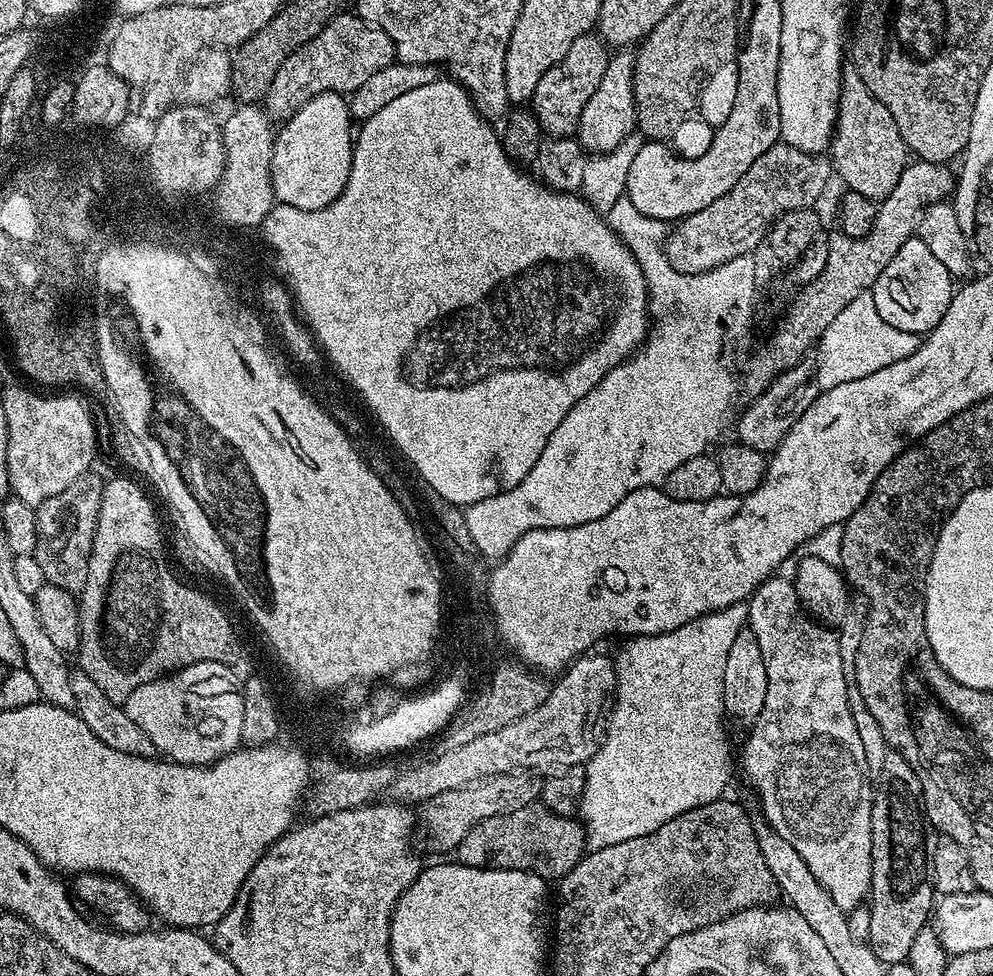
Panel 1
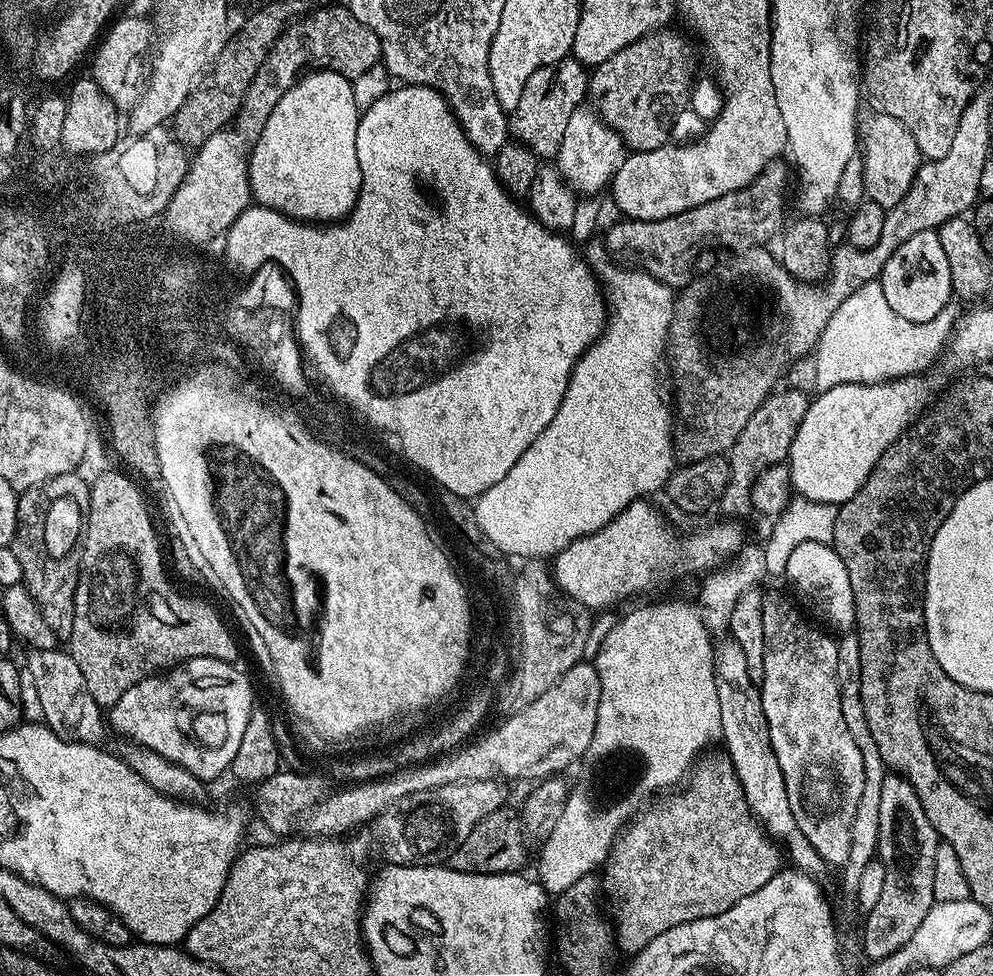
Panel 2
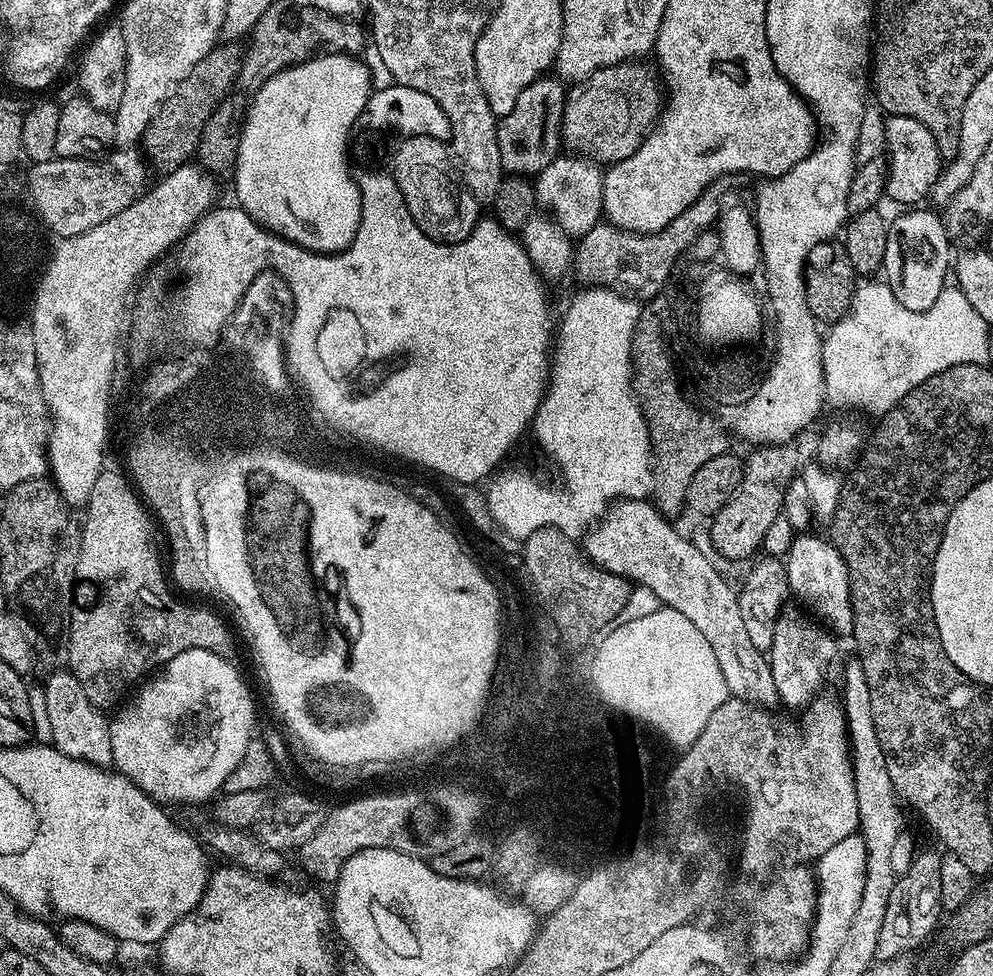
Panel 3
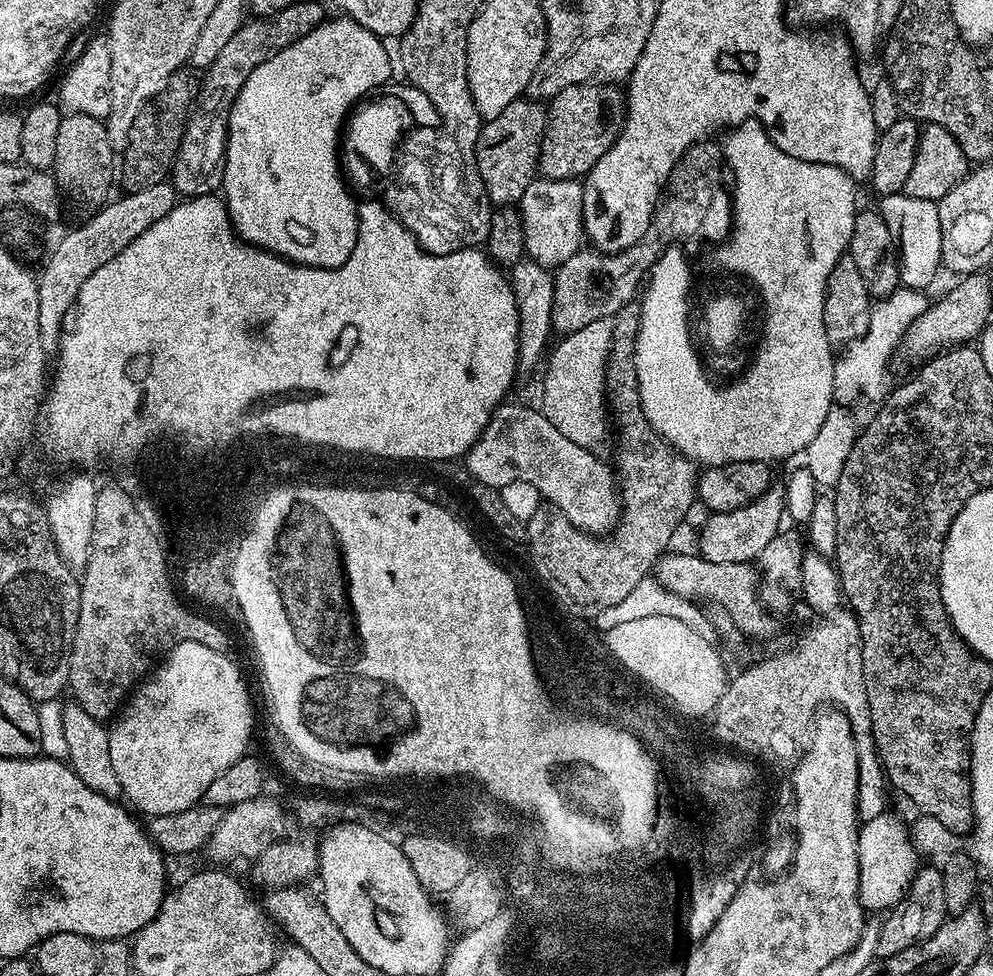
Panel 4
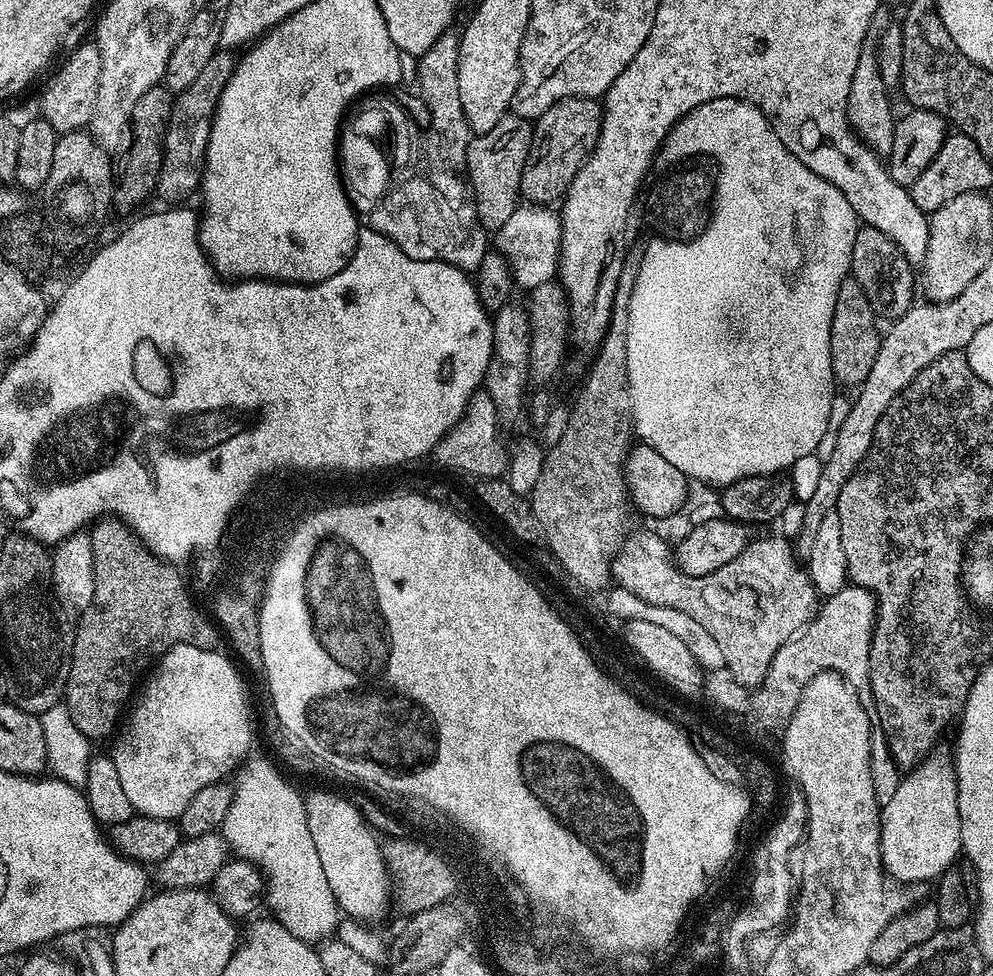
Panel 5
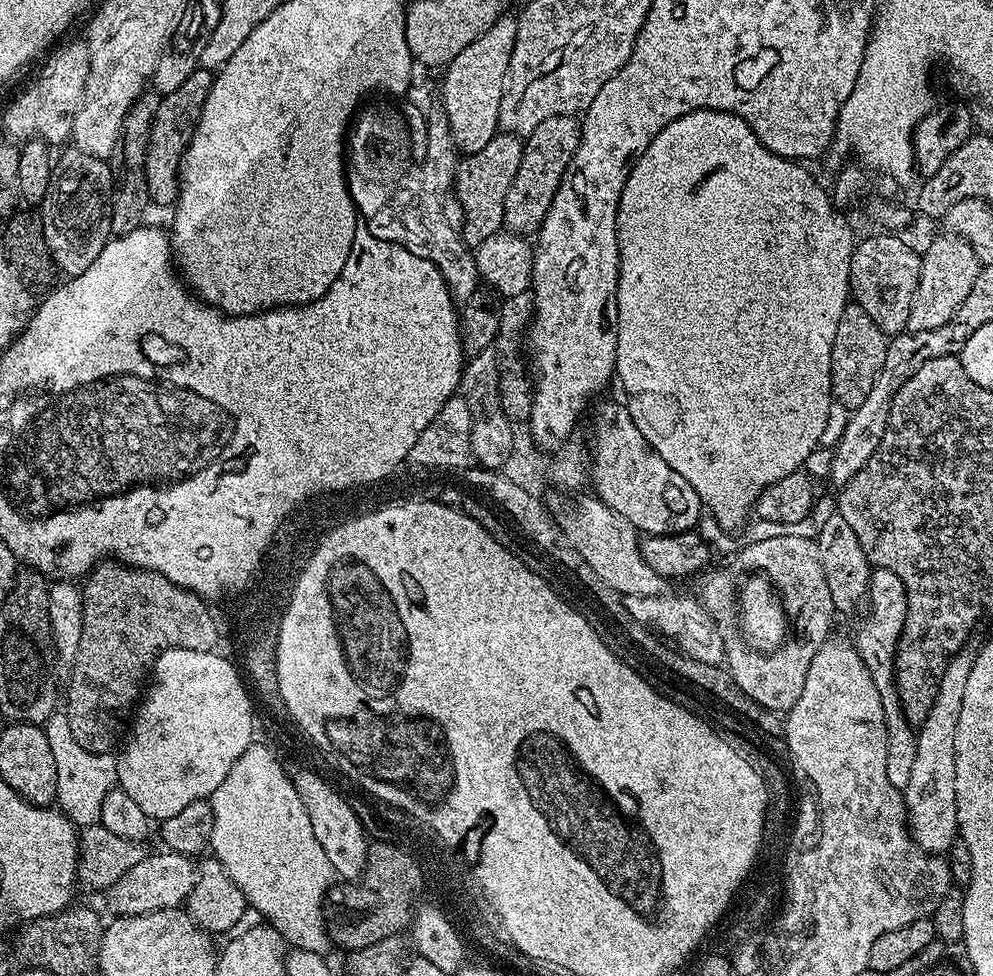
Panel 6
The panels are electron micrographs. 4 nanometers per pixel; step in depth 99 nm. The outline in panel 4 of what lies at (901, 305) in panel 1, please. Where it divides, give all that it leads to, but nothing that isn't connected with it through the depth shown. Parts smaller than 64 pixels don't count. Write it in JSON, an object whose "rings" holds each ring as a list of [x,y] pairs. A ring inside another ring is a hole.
{"rings":[[[903,194],[879,197],[878,211],[890,230],[896,246],[896,259],[900,261],[900,283],[909,290],[924,287],[942,268],[942,226],[938,222],[938,203],[926,198],[910,198]]]}

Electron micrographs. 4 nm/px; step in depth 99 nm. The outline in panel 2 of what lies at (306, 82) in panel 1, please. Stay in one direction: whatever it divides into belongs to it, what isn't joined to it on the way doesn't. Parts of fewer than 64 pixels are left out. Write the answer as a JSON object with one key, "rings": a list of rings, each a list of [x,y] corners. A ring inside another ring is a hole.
{"rings":[[[347,7],[320,8],[317,12],[310,12],[293,19],[274,42],[270,54],[266,54],[266,62],[262,62],[258,74],[254,74],[254,82],[250,82],[250,90],[236,112],[234,121],[235,131],[241,137],[259,133],[266,118],[270,118],[273,113],[274,106],[278,106],[282,94],[286,94],[286,90],[296,84],[302,73],[327,70],[357,78],[366,75],[375,64],[381,63],[378,34],[358,22],[358,18],[354,18]]]}

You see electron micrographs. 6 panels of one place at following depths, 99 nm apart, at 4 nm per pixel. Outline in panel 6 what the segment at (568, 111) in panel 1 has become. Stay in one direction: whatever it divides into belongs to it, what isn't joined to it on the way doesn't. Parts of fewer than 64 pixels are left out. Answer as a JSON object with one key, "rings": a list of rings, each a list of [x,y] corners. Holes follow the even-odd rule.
{"rings":[[[500,130],[482,150],[467,153],[457,163],[456,197],[462,206],[464,240],[469,248],[475,250],[490,234],[504,228],[506,190],[510,190],[510,182],[514,182],[514,174],[518,174],[518,162],[522,162],[523,153],[524,140],[512,132]]]}

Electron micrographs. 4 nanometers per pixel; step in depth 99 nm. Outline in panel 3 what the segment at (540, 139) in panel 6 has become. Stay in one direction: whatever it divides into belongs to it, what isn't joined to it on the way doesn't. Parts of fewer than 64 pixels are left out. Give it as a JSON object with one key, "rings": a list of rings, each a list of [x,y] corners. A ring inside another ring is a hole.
{"rings":[[[625,62],[594,70],[567,89],[560,138],[565,149],[611,166],[630,158],[656,125],[662,111],[662,80],[648,62]]]}

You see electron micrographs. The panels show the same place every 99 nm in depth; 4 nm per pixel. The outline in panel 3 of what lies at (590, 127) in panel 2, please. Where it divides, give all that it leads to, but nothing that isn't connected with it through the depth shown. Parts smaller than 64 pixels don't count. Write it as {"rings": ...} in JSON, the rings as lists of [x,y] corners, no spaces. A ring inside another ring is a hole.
{"rings":[[[561,154],[535,177],[534,183],[539,203],[549,208],[547,211],[551,219],[556,221],[556,225],[568,237],[584,236],[586,230],[601,223],[604,210],[604,172],[599,163],[579,154]]]}

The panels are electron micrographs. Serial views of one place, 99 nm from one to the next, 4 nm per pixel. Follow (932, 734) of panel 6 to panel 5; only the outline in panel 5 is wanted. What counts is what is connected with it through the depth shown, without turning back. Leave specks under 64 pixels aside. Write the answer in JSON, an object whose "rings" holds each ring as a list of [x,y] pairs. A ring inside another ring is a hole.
{"rings":[[[941,750],[933,751],[929,753],[915,768],[911,769],[901,779],[897,792],[890,797],[890,802],[886,802],[882,806],[880,814],[880,857],[884,863],[884,871],[897,885],[900,886],[917,886],[923,880],[929,880],[929,882],[935,881],[944,872],[949,871],[953,867],[952,864],[956,860],[956,855],[959,857],[962,852],[962,818],[958,814],[958,786],[956,785],[956,766],[951,760],[951,757]]]}

